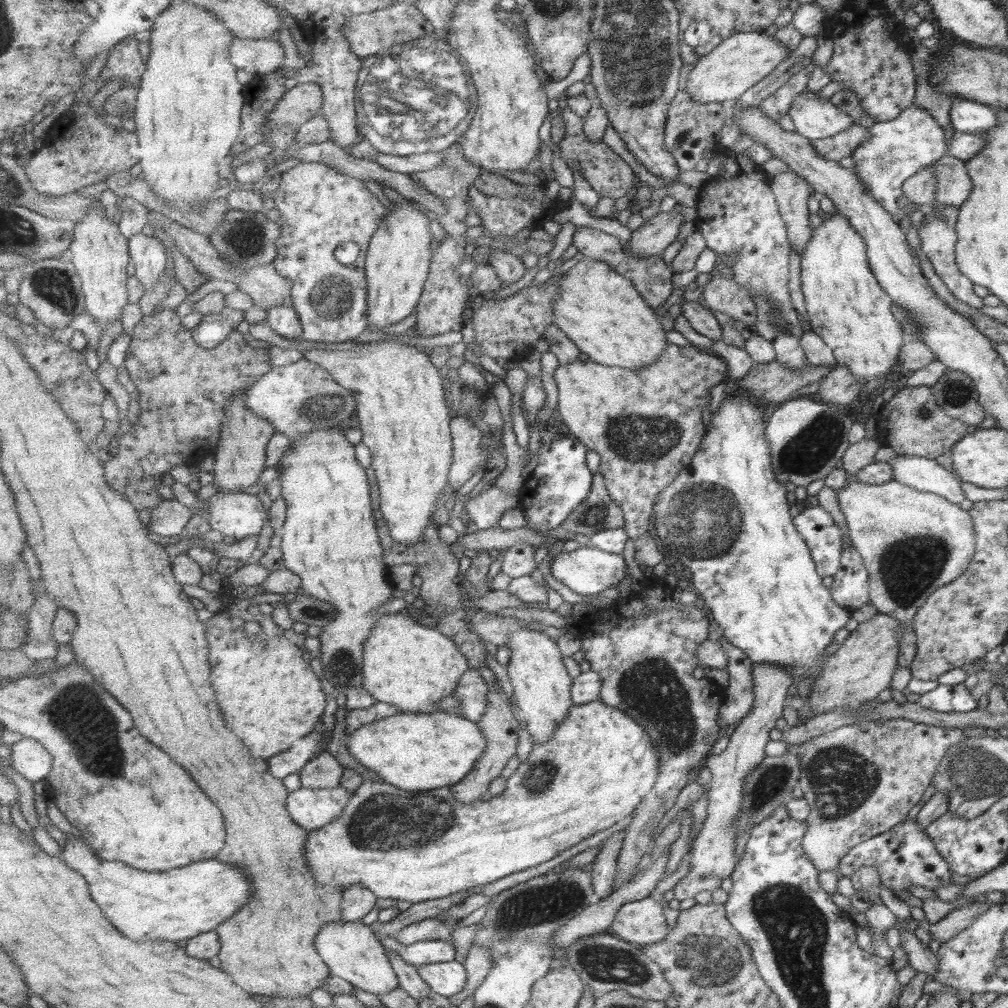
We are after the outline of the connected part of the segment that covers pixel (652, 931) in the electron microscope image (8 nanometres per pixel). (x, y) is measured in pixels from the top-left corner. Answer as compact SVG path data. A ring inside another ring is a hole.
M652 897L625 904L611 928L613 934L638 946L666 941L672 931L663 903Z

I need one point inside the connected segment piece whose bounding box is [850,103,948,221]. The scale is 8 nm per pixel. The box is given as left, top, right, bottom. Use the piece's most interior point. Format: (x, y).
(894, 150)

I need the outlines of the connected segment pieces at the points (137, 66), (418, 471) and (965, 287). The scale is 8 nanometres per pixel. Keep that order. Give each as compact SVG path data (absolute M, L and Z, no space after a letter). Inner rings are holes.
M128 37L110 50L106 67L101 73L104 84L110 82L110 78L114 76L122 76L128 84L135 84L140 88L148 65L142 60L139 42L138 39Z
M382 340L379 343L369 343L360 348L352 349L351 351L330 351L327 349L310 349L306 352L306 358L320 363L326 367L348 390L353 392L353 395L359 402L357 415L361 423L360 429L363 432L363 442L366 443L373 452L372 466L376 470L377 478L381 488L382 510L388 524L390 532L405 545L413 545L420 542L424 536L427 526L433 521L434 510L436 510L436 502L438 498L444 494L444 488L451 484L451 472L455 461L455 439L453 438L453 419L450 414L450 406L446 399L446 388L444 388L444 378L440 373L440 369L432 360L430 354L427 354L422 348L410 346L410 344L402 344L396 340Z
M935 206L932 216L927 216L924 224L918 230L920 238L921 250L926 253L934 272L943 280L948 290L960 300L966 302L974 308L982 308L985 305L984 299L974 293L974 283L968 279L960 270L955 262L955 246L957 244L956 222L958 220L959 210L952 206Z

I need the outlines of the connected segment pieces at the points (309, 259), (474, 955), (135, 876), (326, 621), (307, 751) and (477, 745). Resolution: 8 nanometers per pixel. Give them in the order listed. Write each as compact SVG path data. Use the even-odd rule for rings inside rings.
M301 162L299 165L283 173L283 183L282 186L280 186L280 190L276 192L276 198L274 200L277 203L276 207L278 211L281 212L281 216L277 222L282 226L282 238L280 238L279 241L279 258L276 260L275 266L282 276L294 281L292 302L296 310L300 313L303 322L304 339L315 341L316 343L322 342L328 344L355 341L360 334L364 334L364 332L370 329L371 318L369 317L369 308L371 308L371 306L369 305L370 288L369 278L367 276L368 254L376 232L380 230L380 226L382 226L382 224L386 222L386 218L388 218L387 209L364 185L363 179L354 178L350 174L344 174L343 171L336 170L335 167L328 166L325 162ZM348 241L356 242L361 248L361 254L354 264L346 266L346 264L342 264L342 262L336 258L336 248L338 248L342 242Z
M477 944L473 945L465 962L469 974L468 984L462 992L449 997L456 1006L460 1006L468 998L474 998L478 988L488 978L489 972L492 972L492 967L495 965L495 960L493 959L494 957L492 957L488 947L478 946Z
M68 834L68 843L62 858L68 866L81 872L88 879L96 902L102 906L107 917L112 920L112 924L132 940L162 939L178 942L216 931L226 920L229 921L239 913L239 910L250 902L250 896L253 895L253 884L250 878L246 878L246 872L242 872L238 866L228 866L220 860L198 862L188 868L175 868L168 872L148 872L138 867L130 867L126 862L106 861L91 847L85 836L82 835L80 839L72 834Z
M308 594L299 595L290 602L289 612L296 622L305 622L308 625L326 628L333 620L338 618L339 612L333 604Z
M322 733L310 734L310 736L302 738L292 749L268 760L271 764L271 771L281 779L290 774L301 773L304 767L316 757L318 749L324 747L324 741L326 741L326 736L323 736Z
M441 710L426 714L396 713L360 727L347 746L363 766L404 790L453 787L475 769L488 750L488 739L479 722Z

